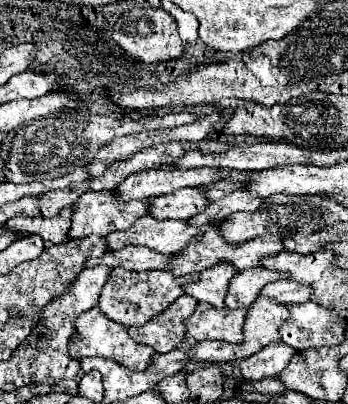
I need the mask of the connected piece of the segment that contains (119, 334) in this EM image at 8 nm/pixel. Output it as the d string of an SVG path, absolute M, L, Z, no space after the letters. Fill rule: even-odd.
M97 307L89 309L87 313L81 313L79 319L75 321L77 333L73 335L71 341L71 357L81 359L81 357L103 357L117 361L119 365L125 365L131 371L145 371L151 365L153 359L153 349L141 343L135 343L127 329L123 325L117 325L115 321L107 319Z

